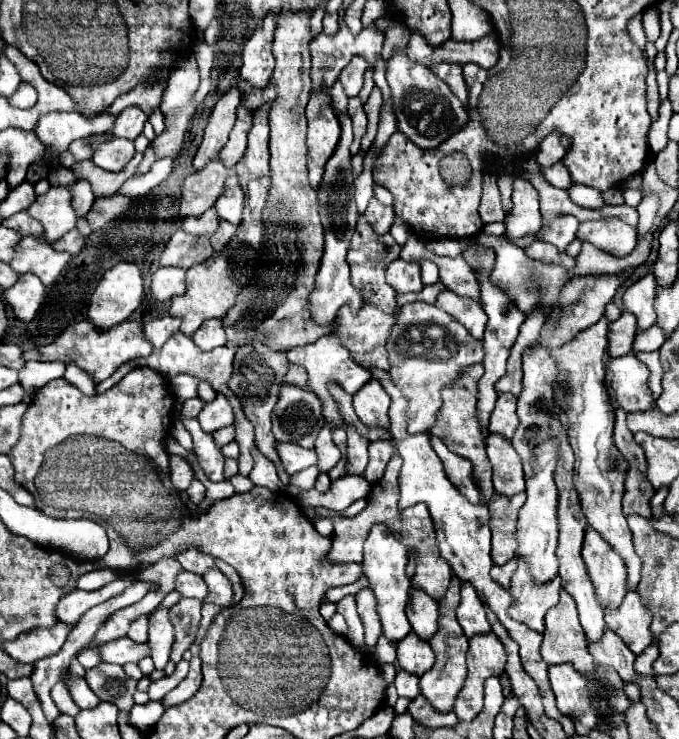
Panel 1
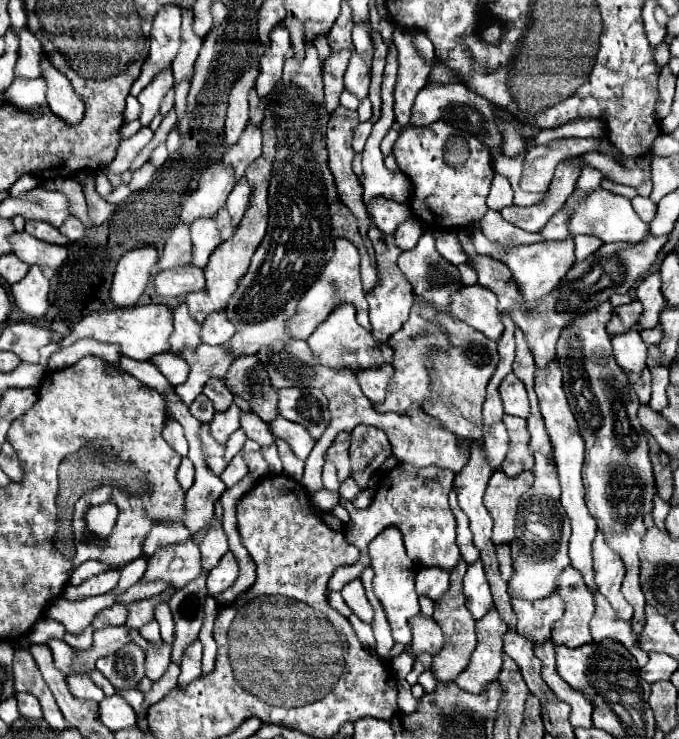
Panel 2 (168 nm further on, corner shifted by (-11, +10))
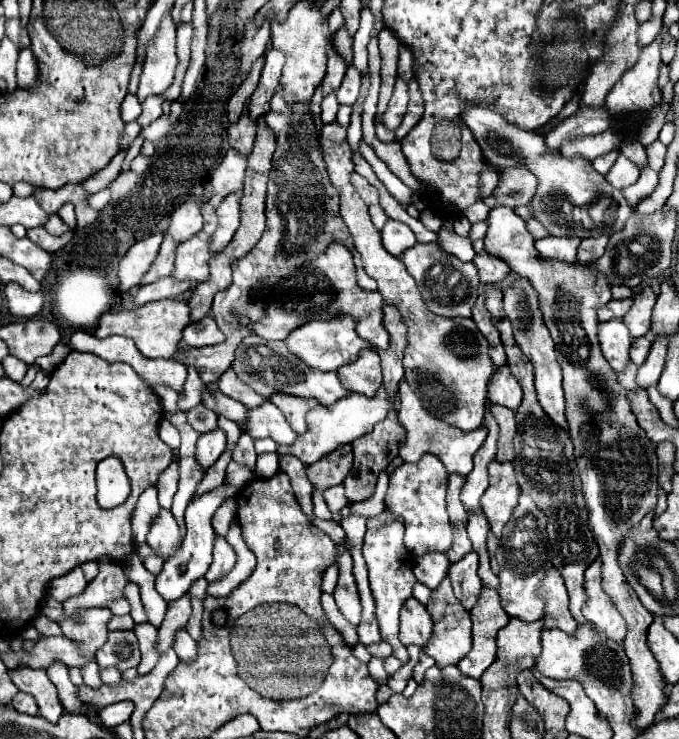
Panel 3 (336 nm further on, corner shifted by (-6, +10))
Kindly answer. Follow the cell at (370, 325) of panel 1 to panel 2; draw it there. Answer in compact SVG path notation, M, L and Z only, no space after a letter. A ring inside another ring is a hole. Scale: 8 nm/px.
M340 304L314 332L312 336L306 340L312 354L316 356L316 360L322 366L328 368L350 368L350 370L360 370L360 368L372 368L380 362L392 362L392 348L388 344L378 344L372 336L372 332L364 330L358 322L356 322L356 310L352 308L352 304Z

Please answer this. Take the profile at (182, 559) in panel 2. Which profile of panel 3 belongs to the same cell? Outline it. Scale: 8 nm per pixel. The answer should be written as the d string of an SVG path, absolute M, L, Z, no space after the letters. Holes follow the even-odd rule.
M161 510L147 534L147 544L163 558L175 556L181 548L181 528L169 510Z

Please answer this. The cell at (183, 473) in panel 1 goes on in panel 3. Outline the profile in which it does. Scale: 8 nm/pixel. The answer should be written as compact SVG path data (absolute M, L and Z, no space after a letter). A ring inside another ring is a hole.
M171 462L169 468L159 476L159 482L157 482L161 508L167 508L167 510L171 508L171 500L177 492L177 484L179 484L179 464Z

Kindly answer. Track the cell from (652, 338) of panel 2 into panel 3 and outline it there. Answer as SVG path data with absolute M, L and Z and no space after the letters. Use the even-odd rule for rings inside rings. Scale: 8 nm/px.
M641 336L641 338L635 338L633 340L633 346L631 346L631 360L641 366L649 354L649 348L651 348L651 342L647 336Z

